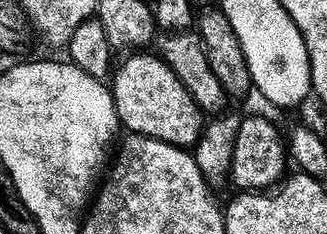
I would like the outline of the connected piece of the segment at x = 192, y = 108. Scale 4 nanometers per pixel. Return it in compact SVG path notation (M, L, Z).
M147 53L128 54L131 56L119 68L114 68L115 80L111 83L109 94L115 103L120 124L137 135L148 135L174 147L194 148L199 134L203 132L204 112L200 111L185 85L177 81L173 69L169 69L158 54L143 54Z

